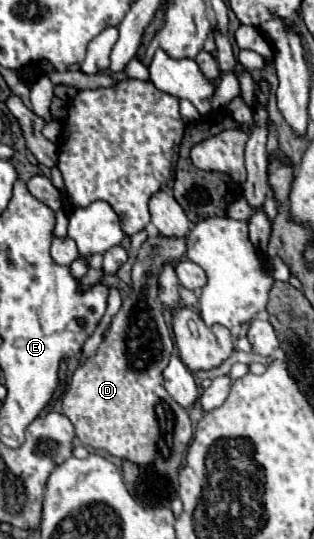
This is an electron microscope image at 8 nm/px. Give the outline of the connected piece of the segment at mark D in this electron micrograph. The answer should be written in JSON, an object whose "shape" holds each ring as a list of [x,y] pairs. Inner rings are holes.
{"shape":[[[164,235],[146,237],[146,241],[142,243],[142,247],[140,247],[138,253],[136,253],[136,261],[134,261],[132,271],[130,271],[130,275],[132,275],[132,291],[130,291],[130,295],[124,297],[122,307],[120,307],[120,311],[114,315],[112,325],[110,325],[110,329],[108,329],[104,341],[100,343],[98,351],[96,351],[92,357],[88,357],[88,359],[84,361],[84,365],[80,365],[80,367],[76,369],[76,373],[74,373],[74,377],[72,377],[72,383],[70,383],[70,387],[68,387],[66,395],[64,395],[64,415],[72,421],[74,431],[76,431],[76,437],[80,439],[82,445],[92,447],[92,449],[104,449],[104,451],[108,451],[112,457],[128,459],[128,461],[132,461],[132,463],[136,463],[136,465],[150,465],[150,463],[154,463],[154,467],[156,467],[160,473],[178,471],[178,467],[180,467],[180,463],[182,463],[182,459],[184,459],[184,453],[186,453],[186,449],[188,449],[188,443],[190,443],[190,439],[192,439],[192,427],[190,427],[190,417],[188,417],[186,409],[180,407],[180,405],[166,393],[166,389],[164,389],[164,385],[162,385],[162,371],[164,371],[164,367],[168,365],[168,359],[170,359],[170,355],[172,355],[174,345],[172,345],[172,337],[170,337],[170,331],[168,331],[166,321],[164,321],[164,315],[162,315],[162,307],[158,305],[158,275],[160,275],[162,267],[168,265],[168,263],[178,263],[184,255],[186,255],[186,239],[184,239],[184,237],[164,237]]]}

